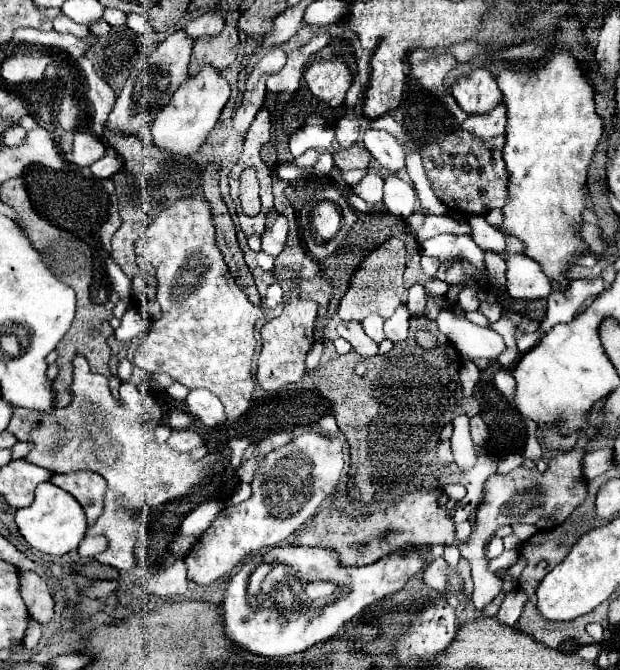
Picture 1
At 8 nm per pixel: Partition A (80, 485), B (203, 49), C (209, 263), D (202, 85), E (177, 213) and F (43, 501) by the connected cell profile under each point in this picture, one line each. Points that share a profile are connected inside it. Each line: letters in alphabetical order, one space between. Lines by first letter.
A
B
C E
D
F

